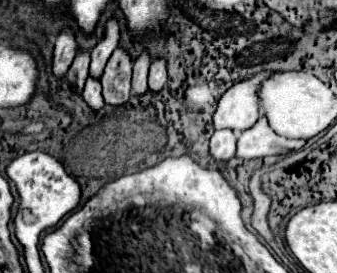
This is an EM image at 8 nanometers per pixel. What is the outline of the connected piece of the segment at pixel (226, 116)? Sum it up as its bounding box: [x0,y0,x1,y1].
[213,73,271,131]

